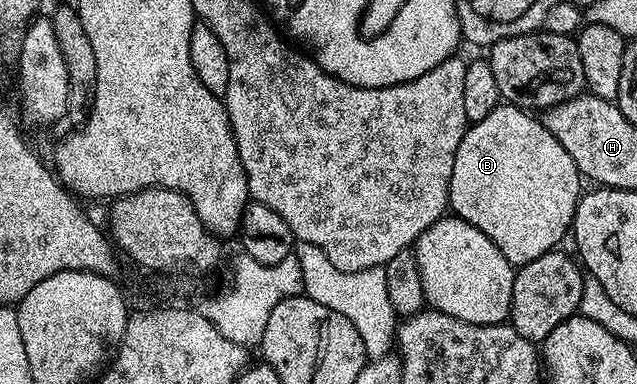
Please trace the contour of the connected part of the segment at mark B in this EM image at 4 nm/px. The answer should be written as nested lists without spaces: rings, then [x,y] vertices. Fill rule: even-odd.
[[[499,105],[483,121],[469,123],[463,141],[455,149],[455,165],[451,169],[449,206],[458,219],[487,233],[491,241],[514,265],[530,263],[543,253],[560,248],[570,234],[575,209],[583,194],[583,176],[577,171],[571,153],[551,137],[551,133],[528,110]]]

